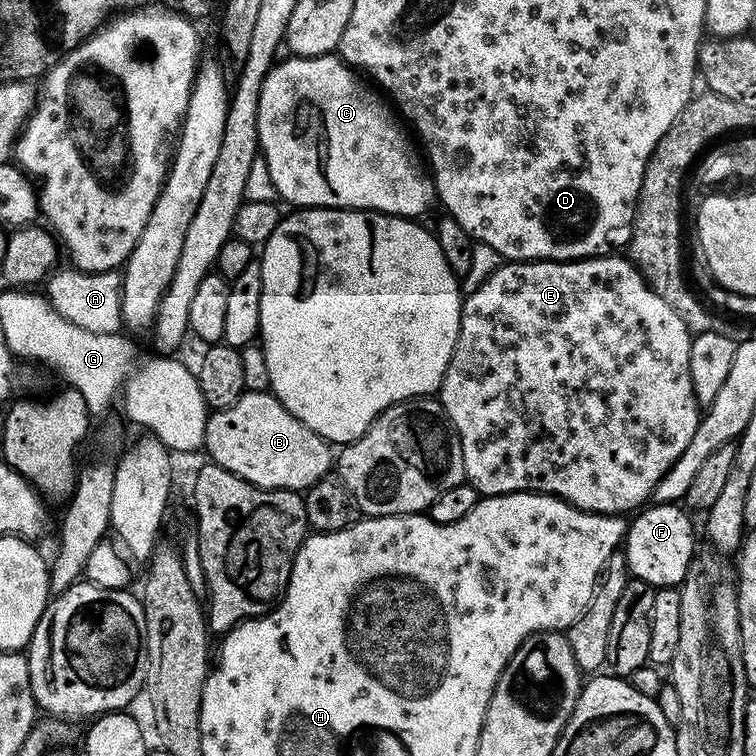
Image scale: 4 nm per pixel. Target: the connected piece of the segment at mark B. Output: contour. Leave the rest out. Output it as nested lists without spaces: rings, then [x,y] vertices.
[[[245,391],[230,406],[215,409],[206,422],[203,451],[208,452],[207,459],[211,463],[222,466],[227,472],[242,477],[257,488],[285,488],[287,492],[303,493],[334,468],[334,452],[328,441],[294,418],[294,414],[290,414],[290,410],[286,410],[286,406],[282,406],[282,402],[271,391]]]

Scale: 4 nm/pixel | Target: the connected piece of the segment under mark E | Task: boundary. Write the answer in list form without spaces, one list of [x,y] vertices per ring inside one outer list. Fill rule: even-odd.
[[[609,254],[587,260],[504,262],[485,278],[478,290],[463,297],[460,333],[444,381],[439,386],[438,399],[460,439],[467,483],[481,497],[505,496],[511,492],[543,492],[545,496],[558,496],[584,512],[601,512],[604,516],[628,514],[639,509],[645,503],[644,499],[647,501],[651,497],[656,483],[666,470],[670,470],[682,450],[690,446],[702,415],[690,378],[693,333],[684,325],[684,319],[648,287],[644,275],[631,259],[621,256]]]

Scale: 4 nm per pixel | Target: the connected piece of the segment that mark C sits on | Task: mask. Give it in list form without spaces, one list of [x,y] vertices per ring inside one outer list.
[[[339,55],[301,56],[299,58],[287,59],[288,60],[281,59],[279,62],[273,64],[271,70],[268,71],[266,78],[262,82],[262,94],[258,102],[258,138],[260,139],[260,152],[266,162],[266,166],[269,167],[270,178],[273,180],[273,186],[276,188],[277,197],[279,197],[281,201],[289,200],[290,203],[296,204],[292,206],[295,206],[297,209],[358,208],[361,210],[371,210],[373,212],[387,212],[389,216],[420,218],[420,215],[422,215],[431,204],[434,204],[436,200],[436,186],[431,175],[426,171],[425,165],[422,163],[422,156],[418,151],[417,145],[410,139],[409,133],[402,127],[397,113],[389,107],[385,97],[376,90],[367,92],[367,90],[360,85],[361,77],[357,75],[349,65],[345,64]]]

